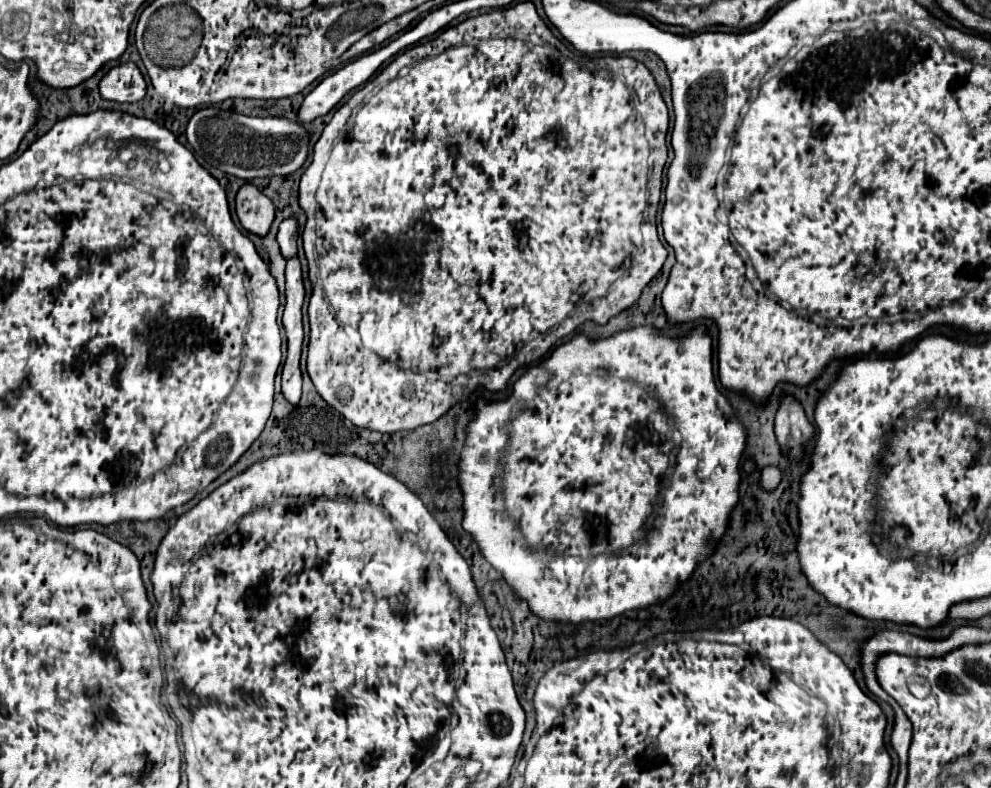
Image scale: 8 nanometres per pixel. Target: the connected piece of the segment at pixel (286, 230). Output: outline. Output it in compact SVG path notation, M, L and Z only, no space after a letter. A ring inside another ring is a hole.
M294 216L282 220L278 230L278 244L284 258L290 258L296 254L296 240L298 240L298 222Z

